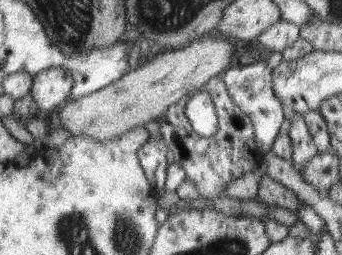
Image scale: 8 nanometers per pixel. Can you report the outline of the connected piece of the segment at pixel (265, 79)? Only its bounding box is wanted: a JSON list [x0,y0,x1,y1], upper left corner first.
[222,64,287,154]

